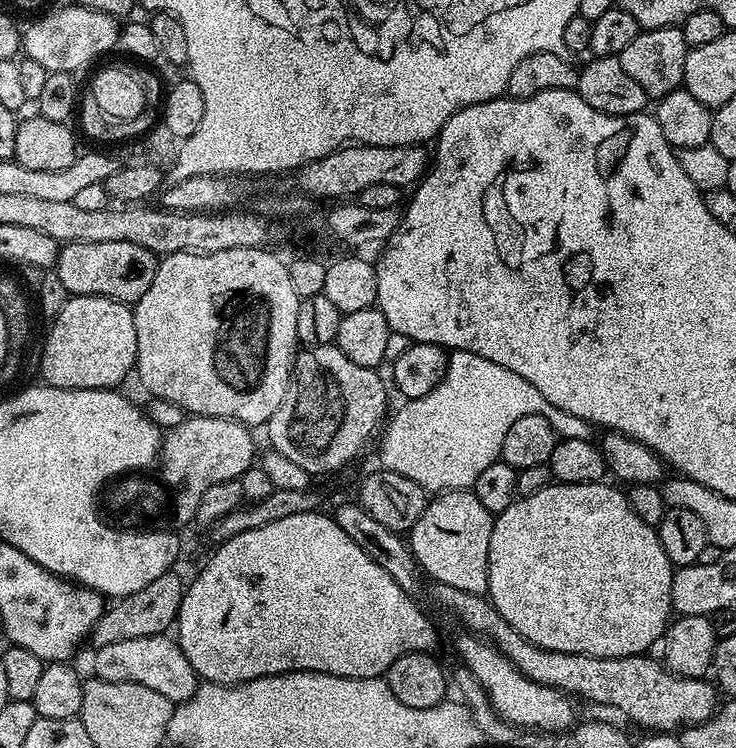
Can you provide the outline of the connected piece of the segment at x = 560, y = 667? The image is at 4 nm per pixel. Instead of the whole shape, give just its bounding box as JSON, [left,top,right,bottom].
[431,582,718,732]

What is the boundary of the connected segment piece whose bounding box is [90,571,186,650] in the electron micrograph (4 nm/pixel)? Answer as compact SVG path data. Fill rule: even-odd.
M175 571L162 574L162 578L154 578L154 582L142 586L142 590L134 590L134 594L119 597L115 602L109 603L92 631L92 648L97 650L112 642L150 638L152 635L167 633L175 625L180 603L186 591L185 581L180 581L176 575Z

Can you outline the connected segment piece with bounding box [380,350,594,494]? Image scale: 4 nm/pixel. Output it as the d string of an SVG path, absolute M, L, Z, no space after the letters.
M453 351L444 381L434 386L430 394L401 405L396 413L391 413L383 429L381 465L387 471L402 474L402 478L410 478L428 494L471 489L478 474L500 459L510 426L518 418L526 418L526 414L544 414L560 438L592 440L594 436L593 425L588 421L550 406L526 378L518 378L514 370L506 370L506 366L498 366L498 362L473 352Z

